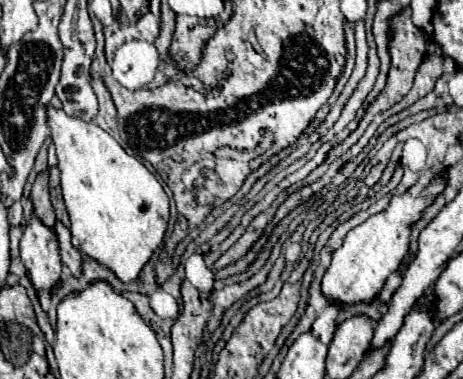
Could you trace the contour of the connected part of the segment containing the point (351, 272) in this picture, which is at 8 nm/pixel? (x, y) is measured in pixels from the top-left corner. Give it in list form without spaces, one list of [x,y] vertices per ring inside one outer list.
[[[436,177],[418,197],[412,197],[410,193],[396,195],[382,213],[372,215],[368,221],[354,227],[346,235],[344,245],[332,253],[332,263],[322,277],[324,297],[328,297],[330,303],[340,307],[370,303],[380,293],[384,281],[398,269],[404,255],[408,253],[408,235],[410,235],[408,227],[416,219],[420,219],[422,209],[428,207],[442,189],[444,189],[444,179]]]

